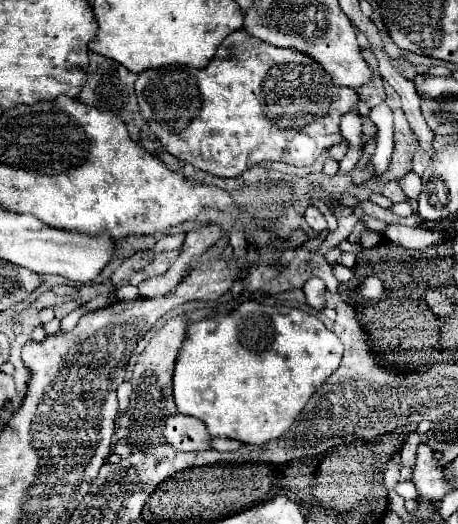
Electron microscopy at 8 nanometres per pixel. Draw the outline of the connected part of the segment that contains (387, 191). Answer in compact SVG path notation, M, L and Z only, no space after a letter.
M391 180L391 182L385 184L383 196L387 196L391 202L403 202L403 200L407 200L407 196L403 194L403 190L399 188L399 184L395 180Z

